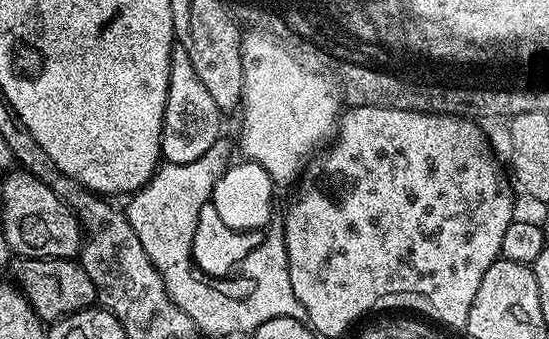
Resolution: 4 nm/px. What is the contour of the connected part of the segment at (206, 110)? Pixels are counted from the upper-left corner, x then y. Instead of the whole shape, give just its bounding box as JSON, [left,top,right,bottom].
[159,44,223,163]

